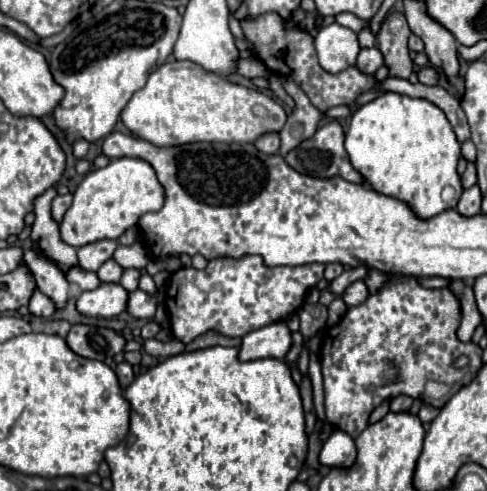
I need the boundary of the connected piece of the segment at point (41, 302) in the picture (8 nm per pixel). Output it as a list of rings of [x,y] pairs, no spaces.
[[[35,288],[33,296],[31,296],[31,300],[29,300],[29,312],[35,314],[35,316],[45,316],[45,318],[49,318],[55,310],[57,310],[57,308],[55,308],[55,302],[53,302],[49,296],[45,296],[39,288]]]

